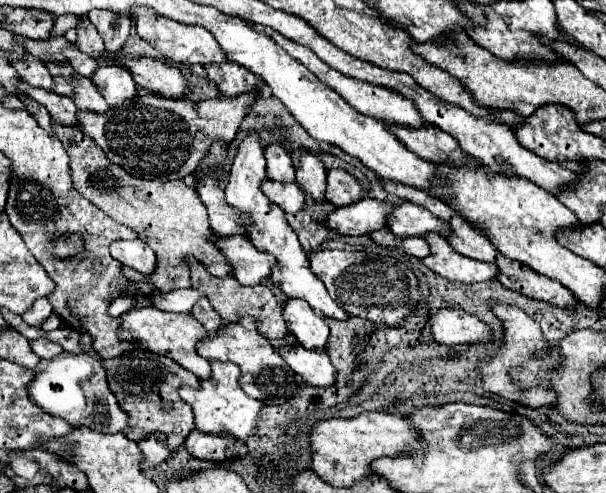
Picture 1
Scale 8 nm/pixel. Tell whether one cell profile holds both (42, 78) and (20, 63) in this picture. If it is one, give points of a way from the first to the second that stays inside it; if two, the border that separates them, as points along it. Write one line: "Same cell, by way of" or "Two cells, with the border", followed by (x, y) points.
Same cell, by way of (29, 78)

